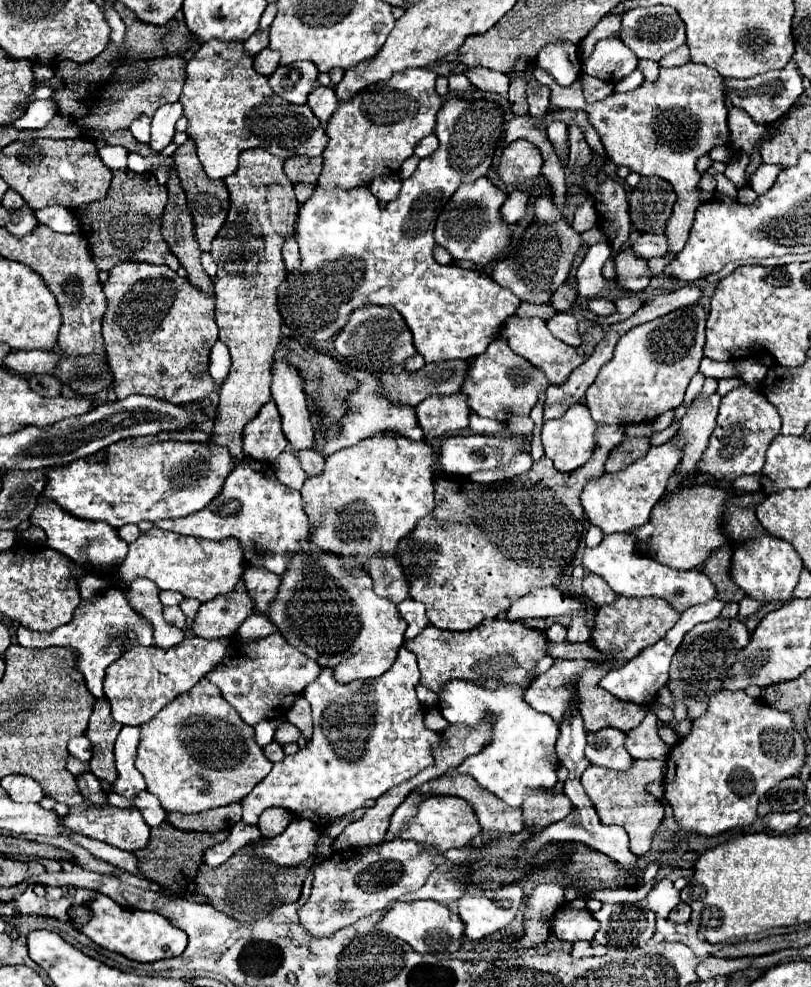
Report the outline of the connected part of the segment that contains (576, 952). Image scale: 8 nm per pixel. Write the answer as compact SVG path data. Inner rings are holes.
M588 941L588 943L574 943L574 949L570 955L576 959L582 959L582 957L598 957L604 953L606 953L606 947L596 945L594 941Z

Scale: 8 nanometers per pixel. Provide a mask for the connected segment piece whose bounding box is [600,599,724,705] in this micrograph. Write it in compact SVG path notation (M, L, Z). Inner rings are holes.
M714 599L714 601L710 601L710 603L704 603L704 605L696 605L696 607L686 609L686 611L680 615L678 623L676 623L658 643L646 647L638 657L634 657L634 659L628 661L626 665L622 665L622 667L618 667L618 669L612 669L612 671L600 681L600 687L608 689L612 695L616 695L616 697L622 699L622 701L632 701L632 703L638 703L638 705L650 705L650 703L654 701L658 689L668 683L670 661L672 661L674 653L678 651L678 647L680 647L684 635L686 635L694 625L698 625L698 623L702 623L702 621L712 621L712 619L716 619L716 617L720 615L722 607L724 607L724 601Z

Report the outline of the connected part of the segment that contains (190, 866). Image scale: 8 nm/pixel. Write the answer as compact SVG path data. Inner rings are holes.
M162 823L158 829L152 829L148 845L134 853L138 857L138 869L146 879L156 881L158 885L170 889L176 895L182 895L182 893L194 889L194 877L196 877L198 865L202 863L204 851L212 845L226 841L228 835L230 835L230 831L218 831L218 833L180 831L170 823Z

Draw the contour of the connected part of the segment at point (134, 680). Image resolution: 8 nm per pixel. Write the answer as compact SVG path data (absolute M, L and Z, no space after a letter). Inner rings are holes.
M186 637L182 643L160 649L152 647L132 647L124 657L114 661L106 669L104 693L110 703L118 703L118 723L122 725L144 725L148 723L164 705L174 701L178 695L188 693L198 679L202 679L212 667L224 657L228 649L228 639L202 639Z

